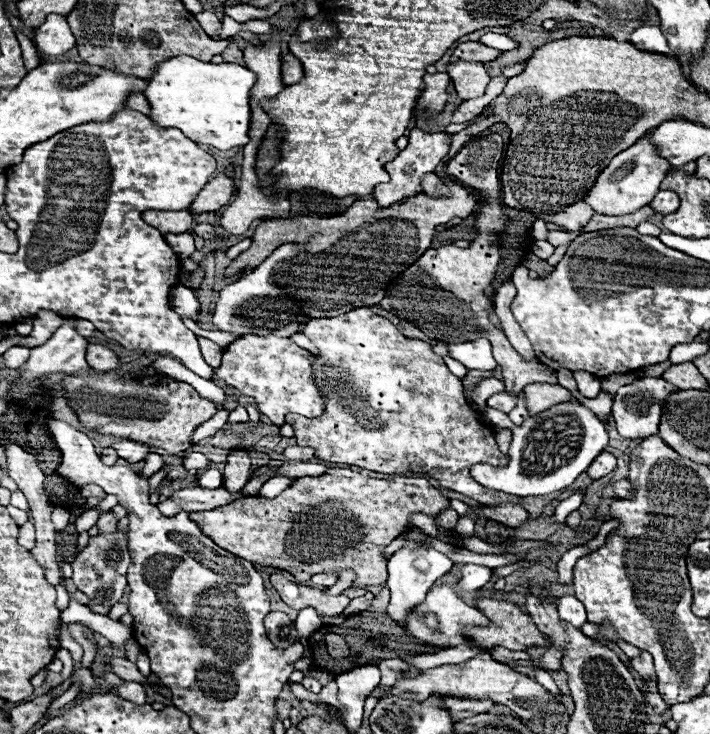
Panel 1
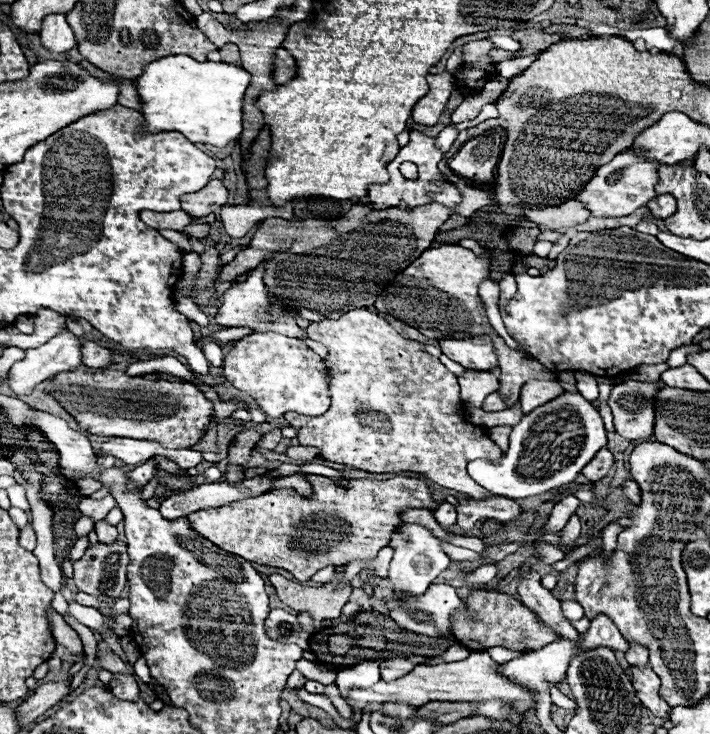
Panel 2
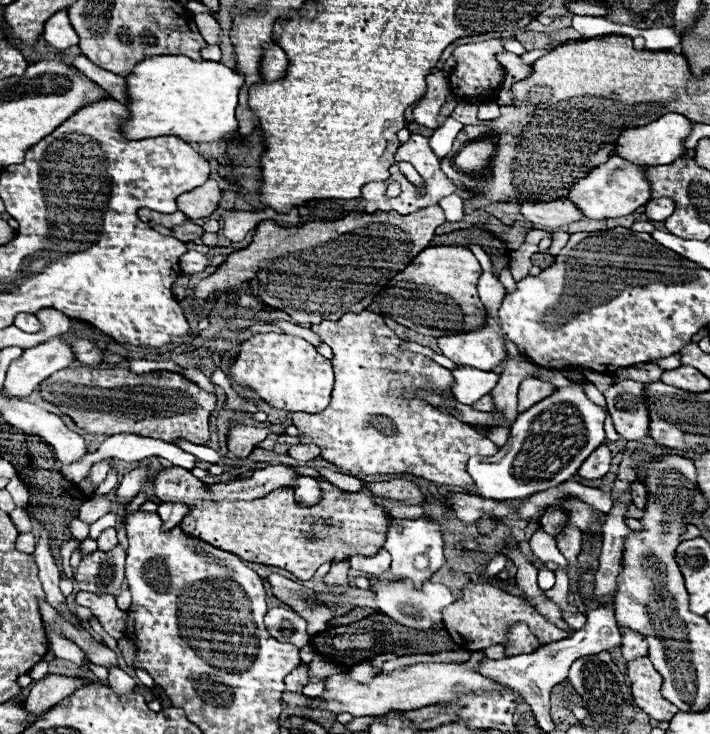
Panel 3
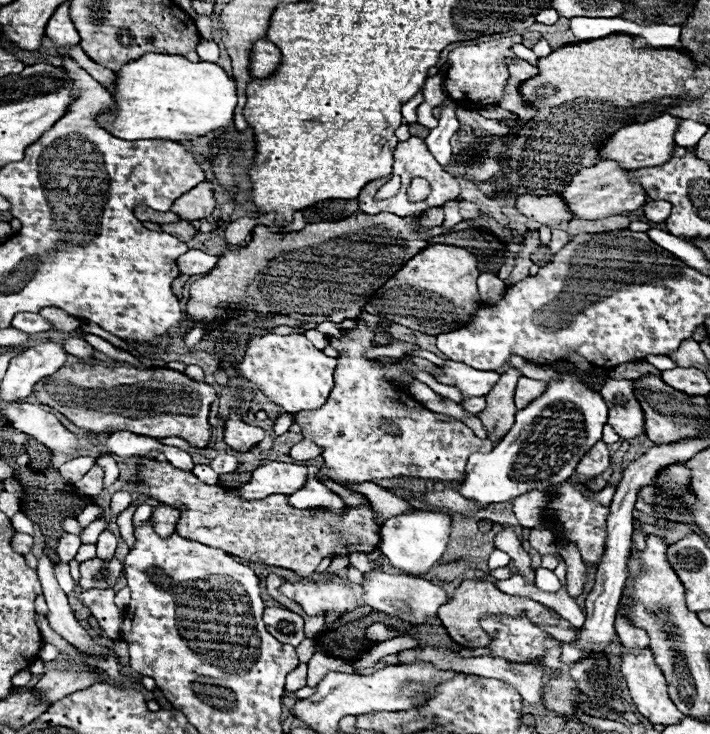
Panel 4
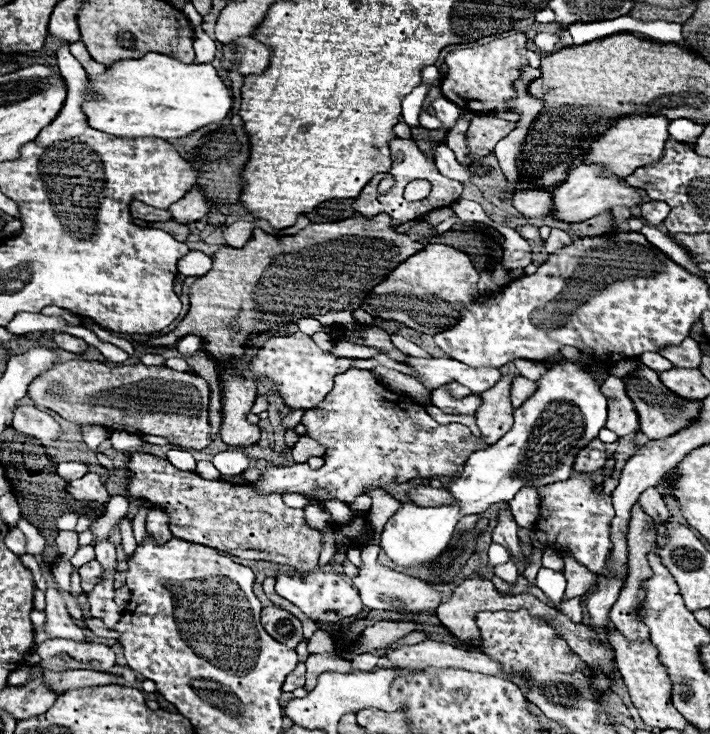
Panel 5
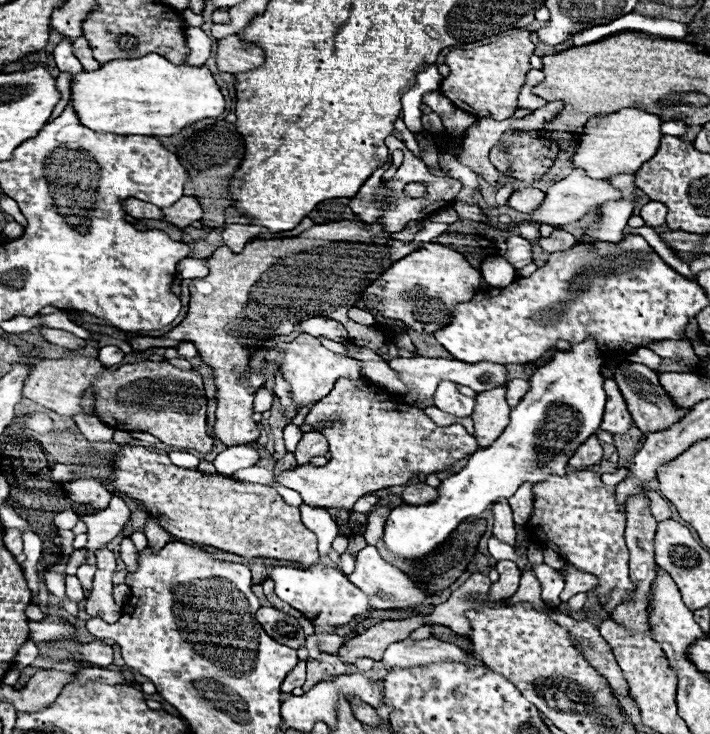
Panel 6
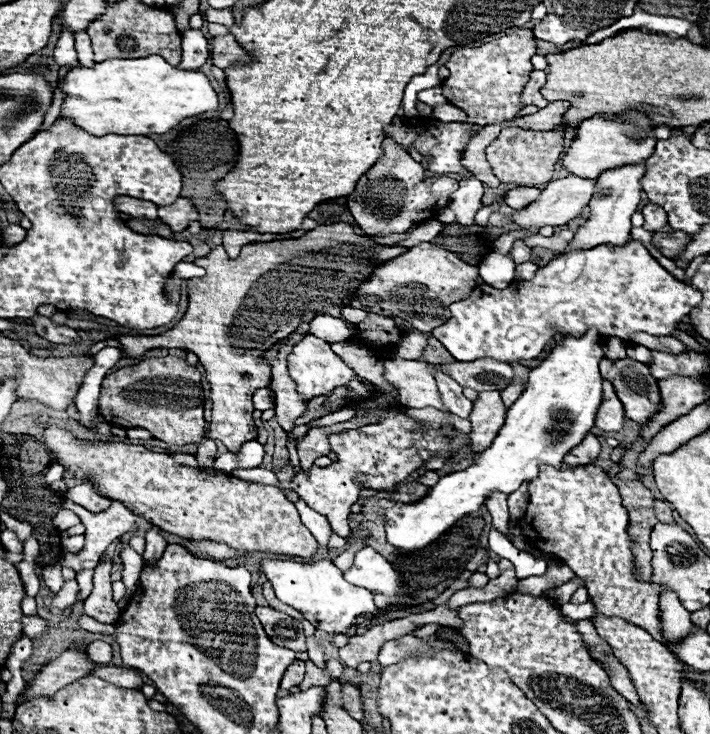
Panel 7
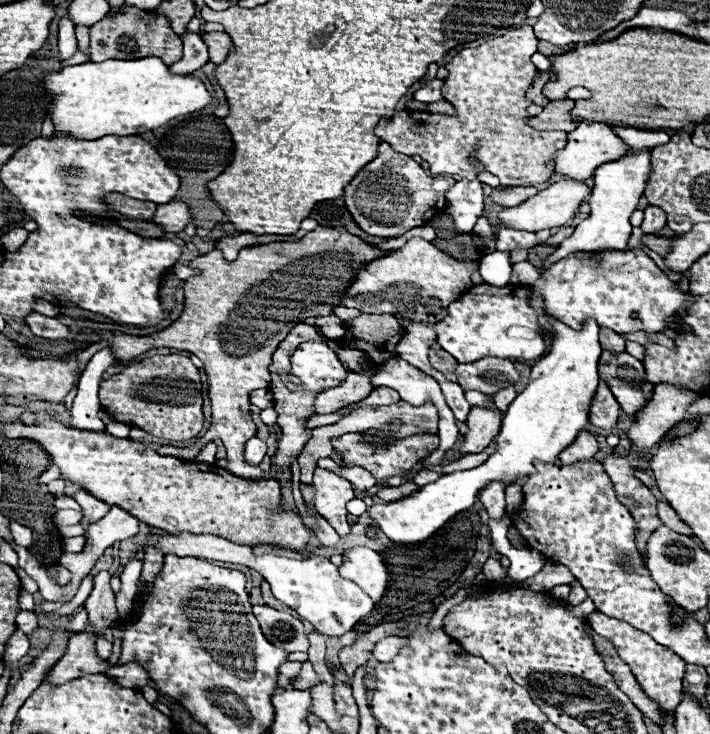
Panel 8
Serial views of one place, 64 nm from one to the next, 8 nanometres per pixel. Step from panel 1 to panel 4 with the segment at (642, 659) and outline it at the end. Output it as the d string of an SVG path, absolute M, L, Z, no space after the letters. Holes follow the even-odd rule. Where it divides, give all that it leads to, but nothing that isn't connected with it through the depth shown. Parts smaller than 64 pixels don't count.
M618 608L618 612L616 612L614 628L616 628L616 634L618 634L618 638L620 638L620 642L622 642L624 648L646 648L646 646L648 646L648 634L646 634L642 628L634 626L634 624L620 612L620 608Z

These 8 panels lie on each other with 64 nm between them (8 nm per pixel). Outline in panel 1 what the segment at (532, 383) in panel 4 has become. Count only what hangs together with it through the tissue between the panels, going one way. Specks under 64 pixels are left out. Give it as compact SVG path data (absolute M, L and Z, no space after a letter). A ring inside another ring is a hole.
M544 382L528 384L524 388L524 394L526 394L526 408L530 414L542 412L544 408L560 404L562 400L574 400L574 396L560 384L544 384Z

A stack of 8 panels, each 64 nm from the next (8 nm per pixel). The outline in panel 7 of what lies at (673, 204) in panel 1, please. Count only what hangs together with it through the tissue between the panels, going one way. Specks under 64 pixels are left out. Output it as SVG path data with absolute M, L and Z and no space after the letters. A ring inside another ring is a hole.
M646 204L642 208L642 214L644 214L644 230L658 232L662 226L666 226L666 212L660 206Z

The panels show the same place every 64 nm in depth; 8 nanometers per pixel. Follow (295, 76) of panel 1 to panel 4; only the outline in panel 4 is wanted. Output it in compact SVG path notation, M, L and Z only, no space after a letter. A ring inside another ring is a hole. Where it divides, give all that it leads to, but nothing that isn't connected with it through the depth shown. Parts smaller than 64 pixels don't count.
M256 40L252 46L250 68L248 68L252 76L266 78L276 70L278 64L280 64L280 50L266 40Z

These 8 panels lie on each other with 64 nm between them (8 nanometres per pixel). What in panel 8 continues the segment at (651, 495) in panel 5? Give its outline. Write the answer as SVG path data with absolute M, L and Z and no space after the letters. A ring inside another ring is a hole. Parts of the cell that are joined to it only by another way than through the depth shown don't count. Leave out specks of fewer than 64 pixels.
M658 502L658 518L662 520L664 526L668 526L668 528L680 532L680 534L686 534L686 536L694 538L692 530L690 530L690 528L688 528L688 526L686 526L678 516L676 516L676 512L674 512L666 502Z

